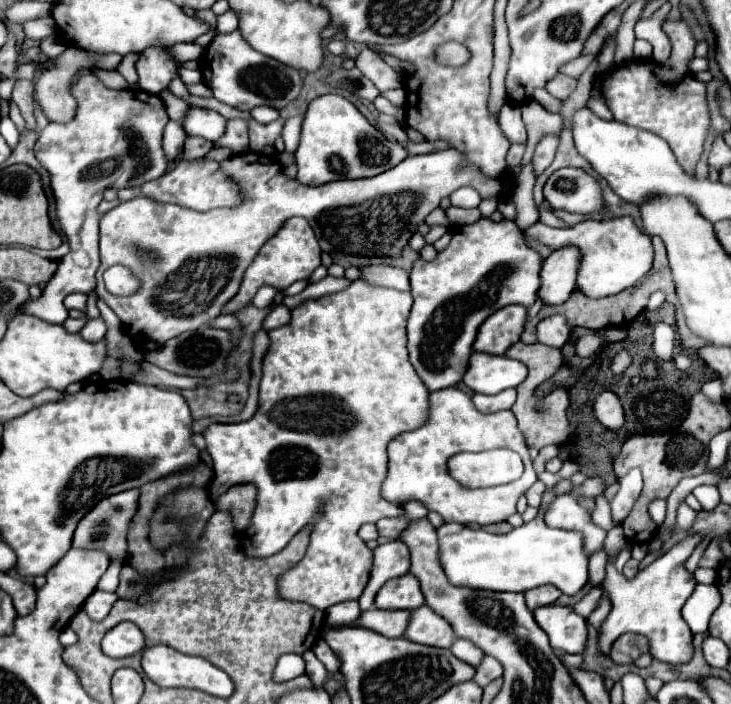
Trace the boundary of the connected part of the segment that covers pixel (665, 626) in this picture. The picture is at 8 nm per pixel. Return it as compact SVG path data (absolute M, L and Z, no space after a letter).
M700 532L688 534L684 540L674 544L670 550L666 550L660 558L656 558L652 564L642 568L632 580L626 580L615 568L615 561L606 565L606 580L604 586L612 600L612 610L608 618L602 624L600 630L600 650L604 654L610 652L612 642L626 634L636 632L650 640L650 654L652 658L666 662L666 664L686 664L692 660L694 646L692 646L692 630L682 620L682 606L686 598L694 592L696 580L692 572L686 572L684 562L690 558L698 542L702 540Z

